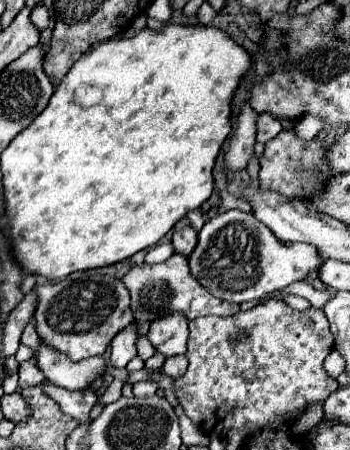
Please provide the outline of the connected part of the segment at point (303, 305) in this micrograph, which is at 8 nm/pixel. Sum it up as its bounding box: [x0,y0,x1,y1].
[261,293,311,309]

